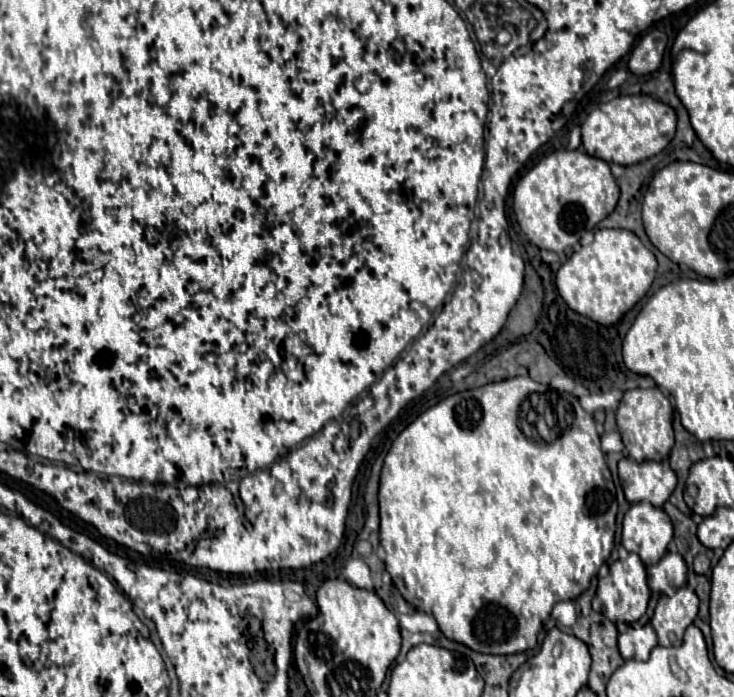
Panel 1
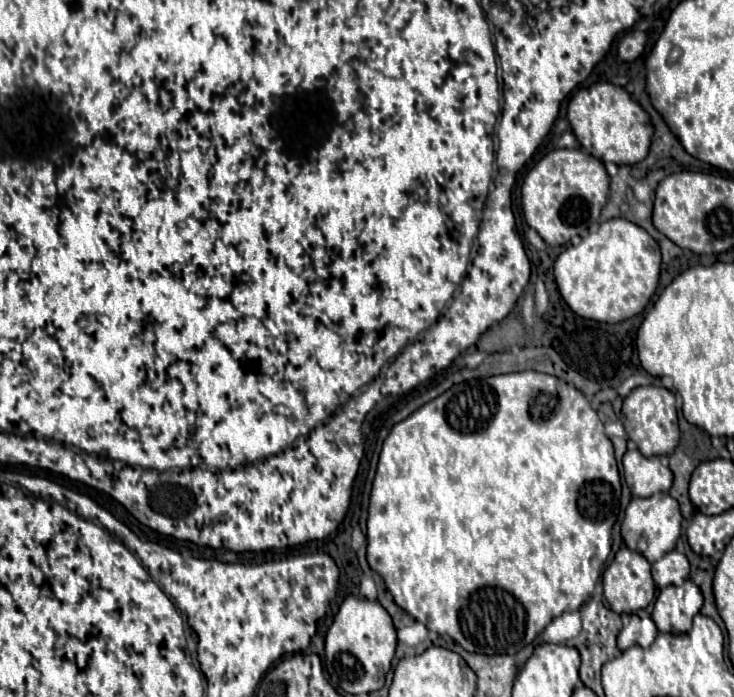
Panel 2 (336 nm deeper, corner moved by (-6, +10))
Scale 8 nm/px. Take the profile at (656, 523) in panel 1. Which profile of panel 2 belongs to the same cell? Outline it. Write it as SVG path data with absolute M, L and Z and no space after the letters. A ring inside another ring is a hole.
M656 492L650 498L632 498L632 502L626 508L626 516L622 520L622 538L628 548L636 548L640 534L646 534L648 548L644 552L644 558L652 564L652 562L660 560L660 556L664 556L666 552L676 548L676 542L682 532L680 524L682 524L682 514L680 514L678 502L666 492Z

